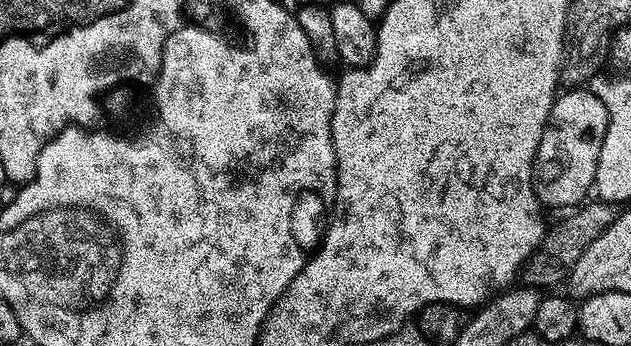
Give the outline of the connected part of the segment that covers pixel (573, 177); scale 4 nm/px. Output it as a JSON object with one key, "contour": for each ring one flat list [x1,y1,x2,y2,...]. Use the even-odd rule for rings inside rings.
{"contour":[[575,86,567,90,564,96,563,93,556,95,555,105,547,119,547,128,535,155,533,180,535,196,540,205,571,210,582,205,592,195,607,124,605,102,592,90]]}

